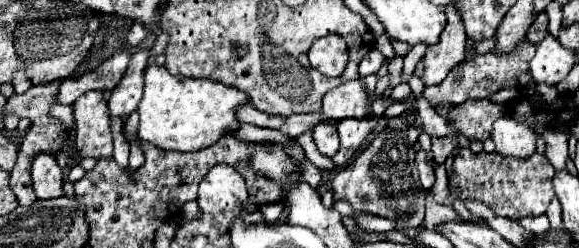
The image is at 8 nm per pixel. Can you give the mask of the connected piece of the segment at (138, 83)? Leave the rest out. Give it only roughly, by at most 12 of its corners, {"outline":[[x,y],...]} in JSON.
{"outline":[[149,49],[131,53],[129,67],[115,91],[109,111],[133,113],[143,97],[143,69]]}

